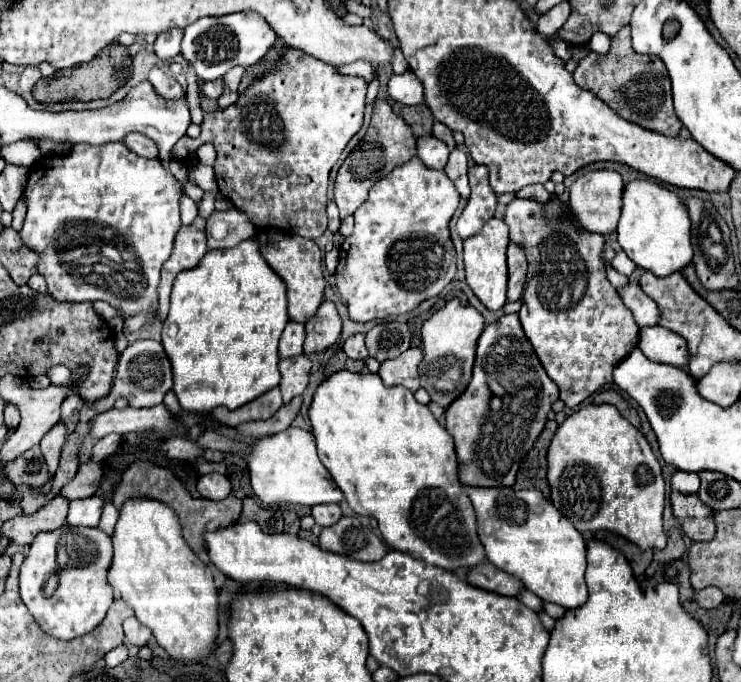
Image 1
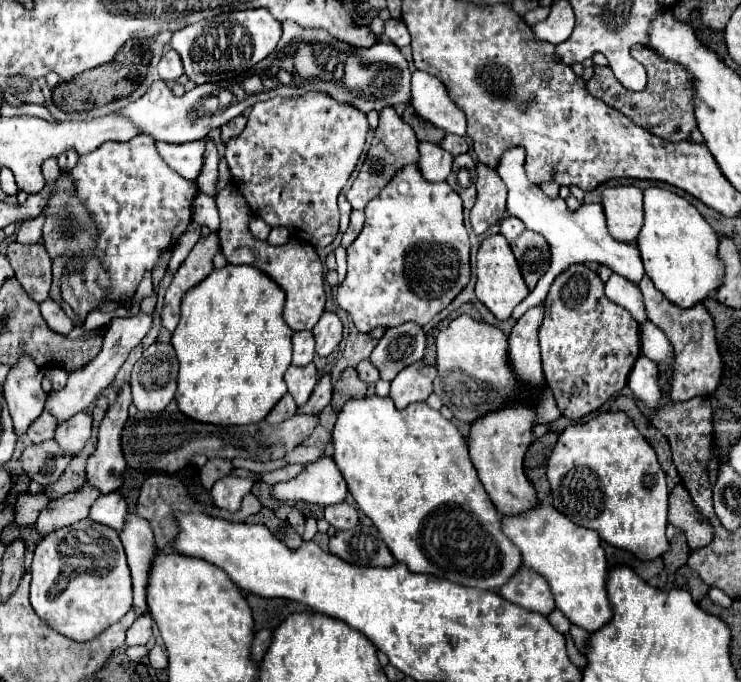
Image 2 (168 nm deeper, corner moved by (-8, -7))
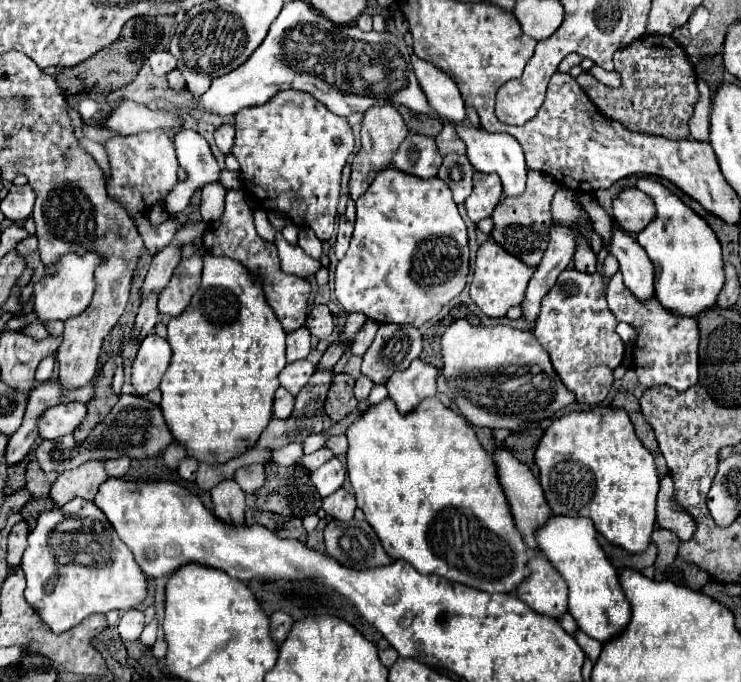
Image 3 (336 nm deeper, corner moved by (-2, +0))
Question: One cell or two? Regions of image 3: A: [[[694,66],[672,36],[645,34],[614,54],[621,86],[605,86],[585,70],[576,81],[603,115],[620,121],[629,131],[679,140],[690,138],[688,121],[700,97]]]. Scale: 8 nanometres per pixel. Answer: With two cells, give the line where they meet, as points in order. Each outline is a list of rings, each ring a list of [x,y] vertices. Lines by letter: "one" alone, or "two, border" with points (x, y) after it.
A: one

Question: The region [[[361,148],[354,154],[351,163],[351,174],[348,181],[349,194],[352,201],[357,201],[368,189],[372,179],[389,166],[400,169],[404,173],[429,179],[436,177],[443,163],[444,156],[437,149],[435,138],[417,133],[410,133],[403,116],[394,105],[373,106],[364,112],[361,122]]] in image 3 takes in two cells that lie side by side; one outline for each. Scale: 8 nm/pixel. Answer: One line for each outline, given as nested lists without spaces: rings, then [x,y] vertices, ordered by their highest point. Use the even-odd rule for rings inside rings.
[[[394,105],[373,106],[367,112],[364,112],[360,131],[361,148],[357,154],[354,154],[355,158],[350,166],[351,174],[348,181],[352,201],[357,201],[365,193],[377,173],[381,173],[393,164],[395,154],[409,133],[403,116],[399,114],[398,108]]]
[[[409,132],[395,154],[391,167],[421,179],[429,179],[436,177],[443,159],[435,138]]]

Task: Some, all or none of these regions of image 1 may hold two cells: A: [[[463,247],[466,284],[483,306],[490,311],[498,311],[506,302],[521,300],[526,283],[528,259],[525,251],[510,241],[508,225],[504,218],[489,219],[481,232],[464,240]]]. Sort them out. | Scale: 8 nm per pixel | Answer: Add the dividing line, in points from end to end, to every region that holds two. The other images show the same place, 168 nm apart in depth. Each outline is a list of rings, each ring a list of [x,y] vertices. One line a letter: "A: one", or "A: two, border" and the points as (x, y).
A: two, border (510, 241), (505, 251), (507, 266), (506, 301)

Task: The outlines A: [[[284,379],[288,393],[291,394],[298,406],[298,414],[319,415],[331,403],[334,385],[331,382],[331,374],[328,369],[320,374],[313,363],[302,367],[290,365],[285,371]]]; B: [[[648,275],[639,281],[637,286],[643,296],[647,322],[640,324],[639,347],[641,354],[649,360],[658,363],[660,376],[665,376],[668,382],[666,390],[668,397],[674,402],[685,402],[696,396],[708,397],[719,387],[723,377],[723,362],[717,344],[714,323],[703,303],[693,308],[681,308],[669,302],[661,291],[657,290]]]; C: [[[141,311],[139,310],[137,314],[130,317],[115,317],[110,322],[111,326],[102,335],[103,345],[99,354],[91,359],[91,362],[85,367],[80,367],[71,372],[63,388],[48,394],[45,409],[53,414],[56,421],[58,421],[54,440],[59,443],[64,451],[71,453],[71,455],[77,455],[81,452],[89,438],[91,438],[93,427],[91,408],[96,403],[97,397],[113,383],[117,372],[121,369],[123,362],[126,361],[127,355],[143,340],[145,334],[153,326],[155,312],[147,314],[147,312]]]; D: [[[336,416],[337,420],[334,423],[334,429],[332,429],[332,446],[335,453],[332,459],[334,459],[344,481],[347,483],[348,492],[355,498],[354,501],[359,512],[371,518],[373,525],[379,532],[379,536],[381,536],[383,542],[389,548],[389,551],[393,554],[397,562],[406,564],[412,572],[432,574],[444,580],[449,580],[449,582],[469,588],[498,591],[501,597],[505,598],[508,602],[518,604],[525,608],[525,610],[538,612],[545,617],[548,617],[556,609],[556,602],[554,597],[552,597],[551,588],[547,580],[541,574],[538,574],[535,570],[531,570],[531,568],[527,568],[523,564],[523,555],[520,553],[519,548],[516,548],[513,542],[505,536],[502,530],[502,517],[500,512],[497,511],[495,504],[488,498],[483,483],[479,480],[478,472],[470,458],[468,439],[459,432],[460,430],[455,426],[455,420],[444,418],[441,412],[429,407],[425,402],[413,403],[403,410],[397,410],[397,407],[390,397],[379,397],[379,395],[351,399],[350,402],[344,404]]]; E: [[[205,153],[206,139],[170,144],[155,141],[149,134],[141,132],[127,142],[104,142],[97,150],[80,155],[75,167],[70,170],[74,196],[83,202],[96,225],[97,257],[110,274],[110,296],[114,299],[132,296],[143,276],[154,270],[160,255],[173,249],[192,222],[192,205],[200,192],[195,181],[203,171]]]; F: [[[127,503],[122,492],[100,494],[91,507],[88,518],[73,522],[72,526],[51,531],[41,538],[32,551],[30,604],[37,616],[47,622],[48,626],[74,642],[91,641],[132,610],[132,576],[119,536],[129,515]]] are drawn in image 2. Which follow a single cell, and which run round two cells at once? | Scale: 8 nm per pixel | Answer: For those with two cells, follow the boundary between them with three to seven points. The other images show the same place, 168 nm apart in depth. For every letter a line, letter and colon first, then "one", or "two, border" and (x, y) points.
A: two, border (319, 373), (308, 400), (298, 407)
B: two, border (648, 321), (652, 321), (661, 330), (673, 350), (673, 357), (668, 363), (657, 362)
C: two, border (90, 410), (82, 409), (58, 423)
D: two, border (523, 564), (510, 578), (497, 590)
E: two, border (156, 141), (155, 146), (162, 159), (171, 168), (194, 182)
F: two, border (88, 517), (112, 527), (118, 533)

